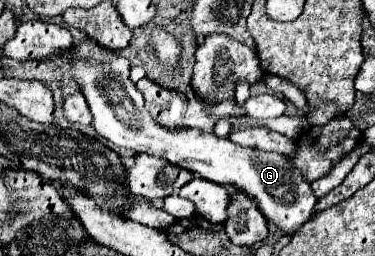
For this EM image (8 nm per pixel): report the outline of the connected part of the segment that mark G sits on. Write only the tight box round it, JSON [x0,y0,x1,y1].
[69,39,317,235]

